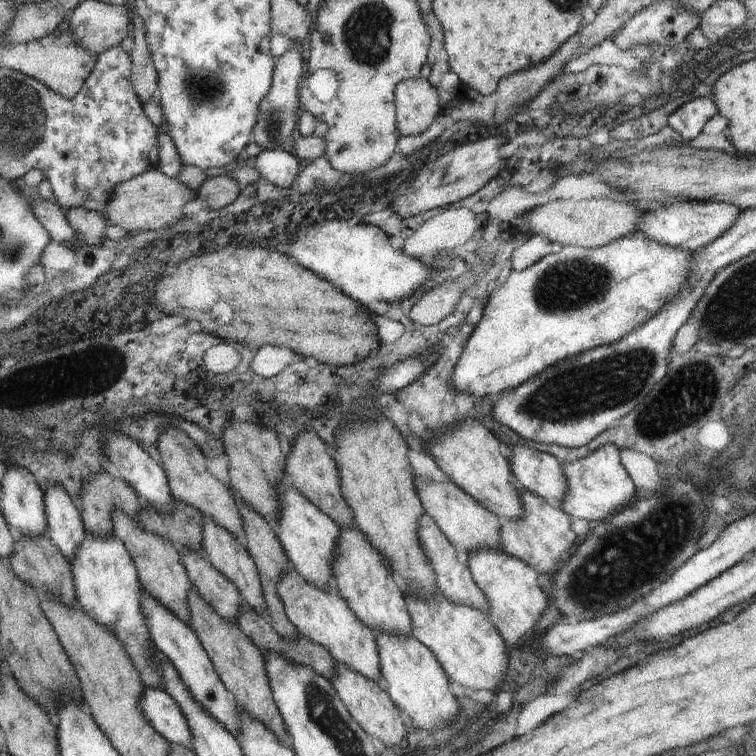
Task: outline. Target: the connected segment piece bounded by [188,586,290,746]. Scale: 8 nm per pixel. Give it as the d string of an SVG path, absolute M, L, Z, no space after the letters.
M192 586L189 591L188 605L191 611L190 628L196 634L206 655L210 658L220 681L234 696L237 706L243 709L248 717L255 719L269 732L272 732L280 743L290 746L285 723L273 698L262 652L252 645L249 637L237 628L235 622L228 623L211 607L208 607L204 600L199 598L197 591Z

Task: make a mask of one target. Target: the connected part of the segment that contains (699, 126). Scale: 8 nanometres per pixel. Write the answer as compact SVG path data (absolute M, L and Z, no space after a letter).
M699 97L678 108L667 121L667 125L682 135L688 142L703 133L706 122L719 113L712 97Z

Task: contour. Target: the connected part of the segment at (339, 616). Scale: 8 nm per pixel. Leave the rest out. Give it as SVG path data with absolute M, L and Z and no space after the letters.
M291 568L290 573L283 573L277 585L277 592L285 607L285 616L292 622L300 637L307 639L311 644L325 649L338 665L355 671L364 679L380 684L382 690L388 688L386 679L380 674L380 656L376 648L375 638L369 629L366 629L354 617L348 606L337 594L331 584L326 589L318 589L306 583Z

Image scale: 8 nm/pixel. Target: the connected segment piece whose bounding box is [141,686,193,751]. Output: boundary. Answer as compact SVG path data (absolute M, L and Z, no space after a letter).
M144 686L141 710L154 730L170 745L193 751L188 722L180 706L165 691Z

